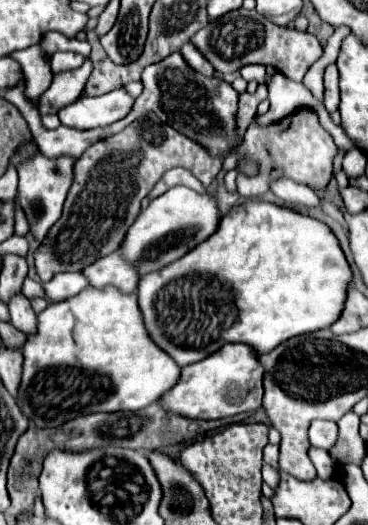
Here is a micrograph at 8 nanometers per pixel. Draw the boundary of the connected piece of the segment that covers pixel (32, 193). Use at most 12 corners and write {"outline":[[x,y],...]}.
{"outline":[[72,156],[18,164],[18,204],[36,240],[60,218]]}

